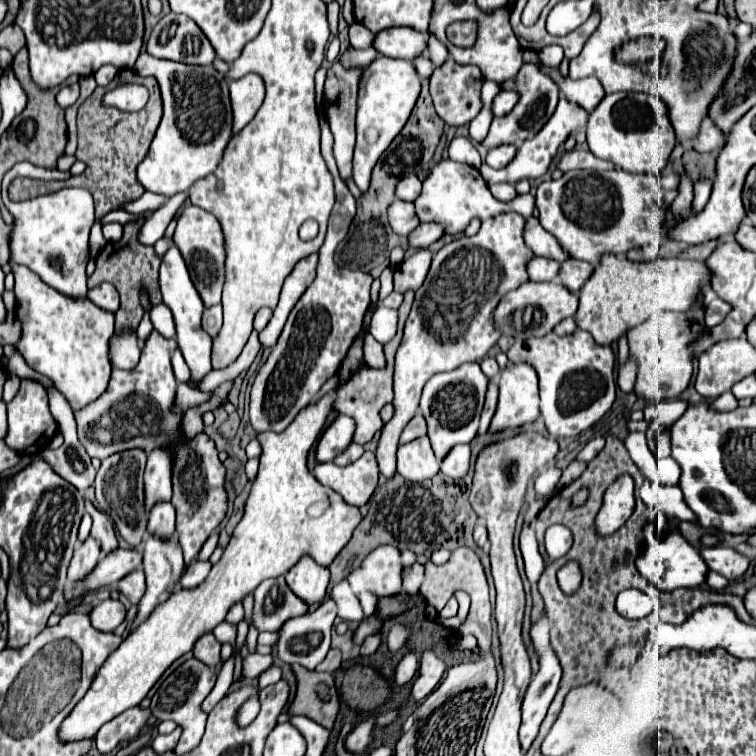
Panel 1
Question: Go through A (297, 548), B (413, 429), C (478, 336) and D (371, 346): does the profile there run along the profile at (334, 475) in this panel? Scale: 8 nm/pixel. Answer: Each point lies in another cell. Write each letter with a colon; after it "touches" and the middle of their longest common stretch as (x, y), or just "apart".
A: touches (334, 491)
B: apart
C: touches (377, 462)
D: apart

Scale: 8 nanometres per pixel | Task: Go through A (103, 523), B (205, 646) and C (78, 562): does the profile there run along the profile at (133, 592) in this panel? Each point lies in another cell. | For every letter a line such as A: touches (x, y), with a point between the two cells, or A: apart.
A: apart
B: apart
C: apart

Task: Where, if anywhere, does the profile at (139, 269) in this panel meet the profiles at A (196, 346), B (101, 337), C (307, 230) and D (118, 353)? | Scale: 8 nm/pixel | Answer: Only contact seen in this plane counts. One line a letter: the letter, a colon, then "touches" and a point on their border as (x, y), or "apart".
A: touches (158, 282)
B: touches (114, 323)
C: apart
D: touches (124, 332)

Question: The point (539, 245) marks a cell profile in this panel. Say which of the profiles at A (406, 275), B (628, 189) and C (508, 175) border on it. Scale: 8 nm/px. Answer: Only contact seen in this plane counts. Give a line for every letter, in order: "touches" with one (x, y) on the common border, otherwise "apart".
A: apart
B: touches (554, 237)
C: apart

